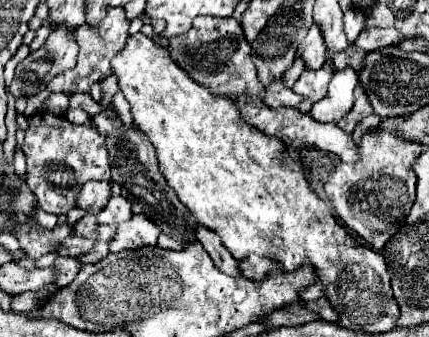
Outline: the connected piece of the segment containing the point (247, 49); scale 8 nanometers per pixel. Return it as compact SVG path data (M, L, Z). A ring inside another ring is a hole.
M197 17L193 27L187 33L169 39L169 55L171 59L199 85L205 85L213 95L223 95L237 101L239 113L243 119L265 131L267 135L279 137L287 147L319 147L321 151L335 153L341 161L355 161L359 147L353 143L353 137L341 131L337 125L323 125L311 121L309 115L299 115L291 111L291 107L267 107L265 103L259 105L259 81L257 69L251 59L251 45L243 37L243 29L239 21L225 17Z

